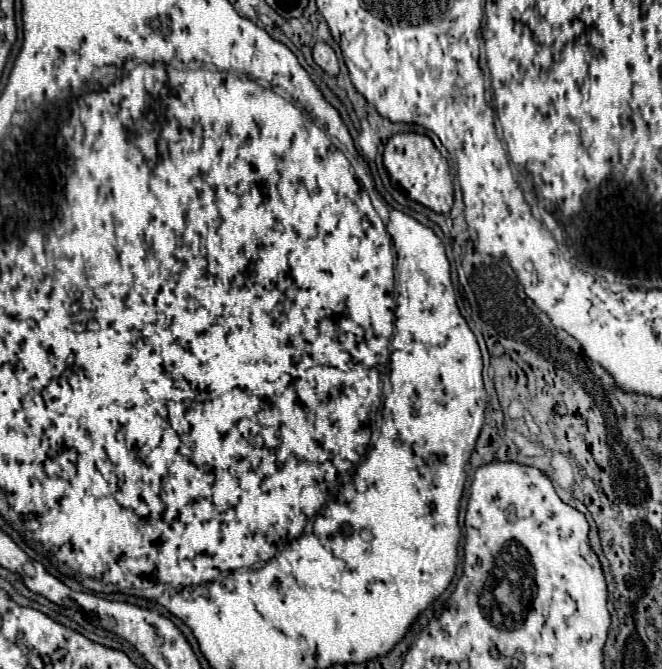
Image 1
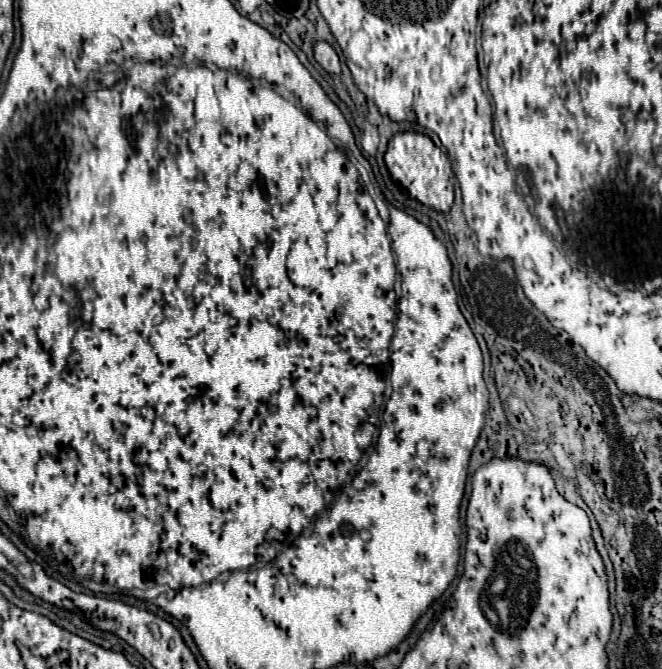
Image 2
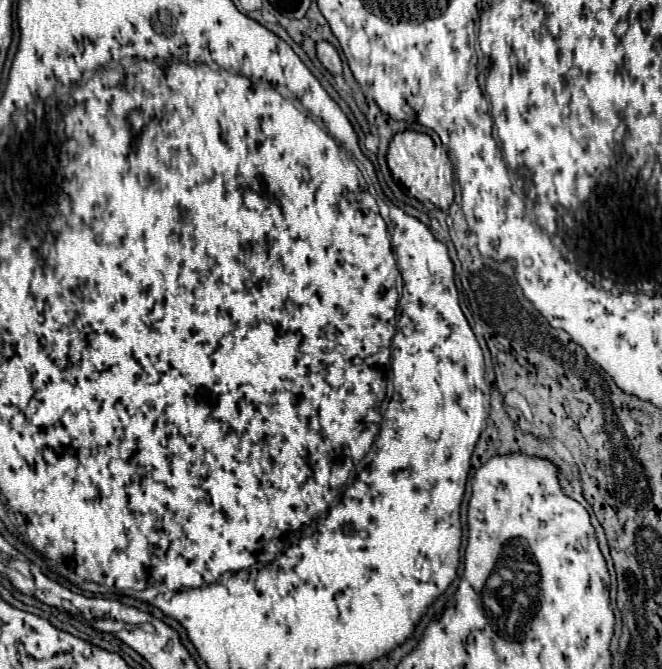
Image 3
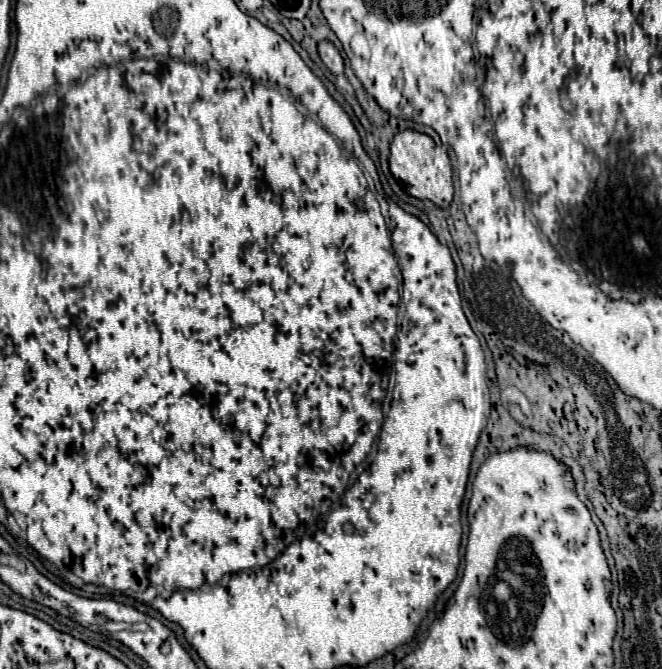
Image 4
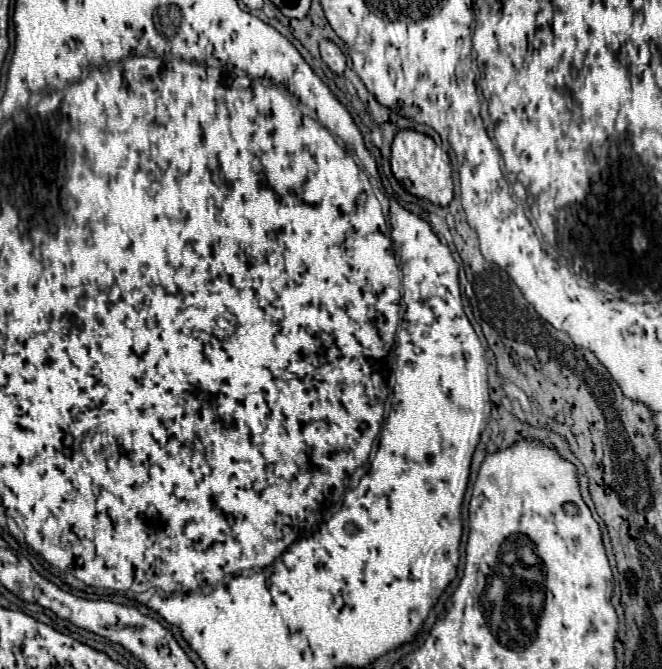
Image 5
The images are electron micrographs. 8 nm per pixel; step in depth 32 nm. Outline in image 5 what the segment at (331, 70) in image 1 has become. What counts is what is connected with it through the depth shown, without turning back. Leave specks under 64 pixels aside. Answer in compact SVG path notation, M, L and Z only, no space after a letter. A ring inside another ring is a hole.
M322 40L322 42L320 42L320 56L322 56L322 60L326 62L326 66L328 66L334 74L340 76L340 74L344 72L344 62L346 62L346 58L344 58L342 50L340 50L334 42Z

